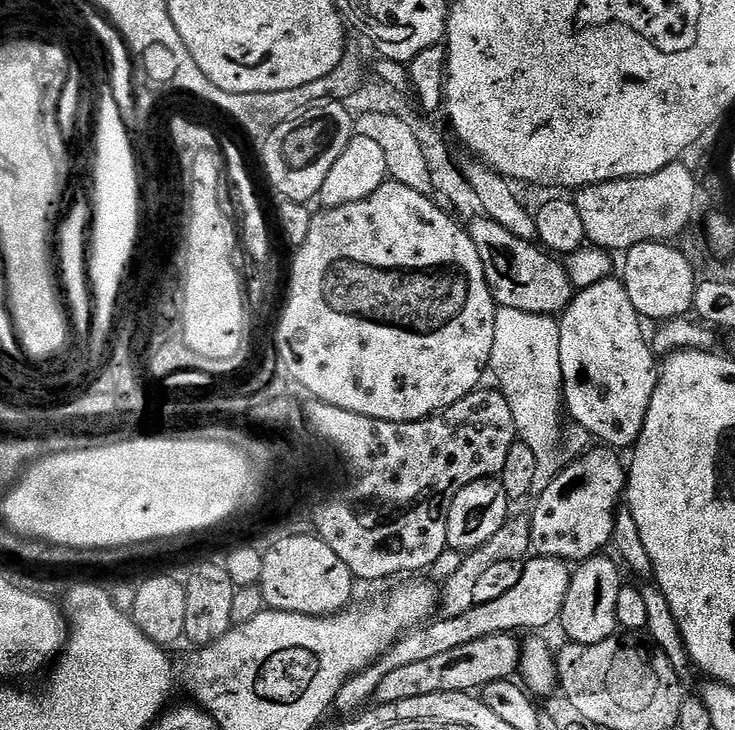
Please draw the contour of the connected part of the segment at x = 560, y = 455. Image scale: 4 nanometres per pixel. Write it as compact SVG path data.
M497 307L494 322L494 350L492 351L491 375L496 375L498 390L510 402L510 414L514 414L514 426L519 443L530 446L534 450L534 486L533 493L539 494L554 482L554 478L566 465L571 464L577 456L584 455L590 444L588 431L579 426L573 427L568 436L568 444L572 448L564 448L564 379L562 378L562 358L560 357L560 325L556 316L532 314L526 310L510 310Z

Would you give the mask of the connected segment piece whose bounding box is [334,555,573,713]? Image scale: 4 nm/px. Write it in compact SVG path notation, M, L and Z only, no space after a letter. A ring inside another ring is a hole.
M533 555L524 561L522 578L518 578L518 583L510 586L506 594L494 598L494 602L474 606L474 610L466 610L466 614L458 618L436 618L405 632L370 667L356 672L344 683L336 695L335 711L355 713L363 709L367 705L364 703L373 699L378 686L382 684L382 678L386 678L386 674L391 674L393 670L399 670L401 666L435 658L438 654L446 654L446 650L454 650L478 638L493 636L496 632L520 634L523 628L548 628L551 624L555 625L562 614L572 574L573 569L563 560L555 560L553 556Z

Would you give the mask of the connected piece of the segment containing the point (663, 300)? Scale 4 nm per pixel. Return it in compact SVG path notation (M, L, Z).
M651 240L629 248L623 253L624 273L622 279L626 286L626 294L630 294L630 302L634 302L634 310L645 320L678 320L692 312L694 290L698 283L698 275L692 269L688 256L671 243Z

